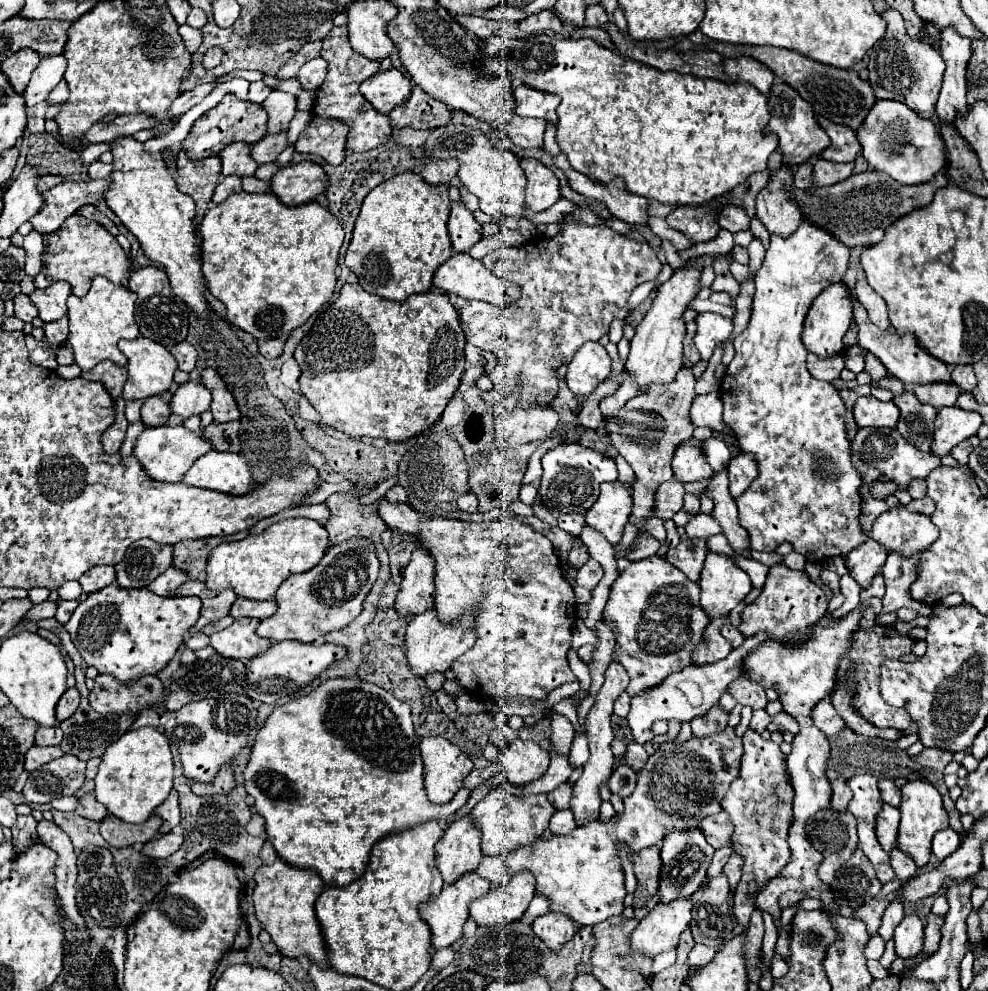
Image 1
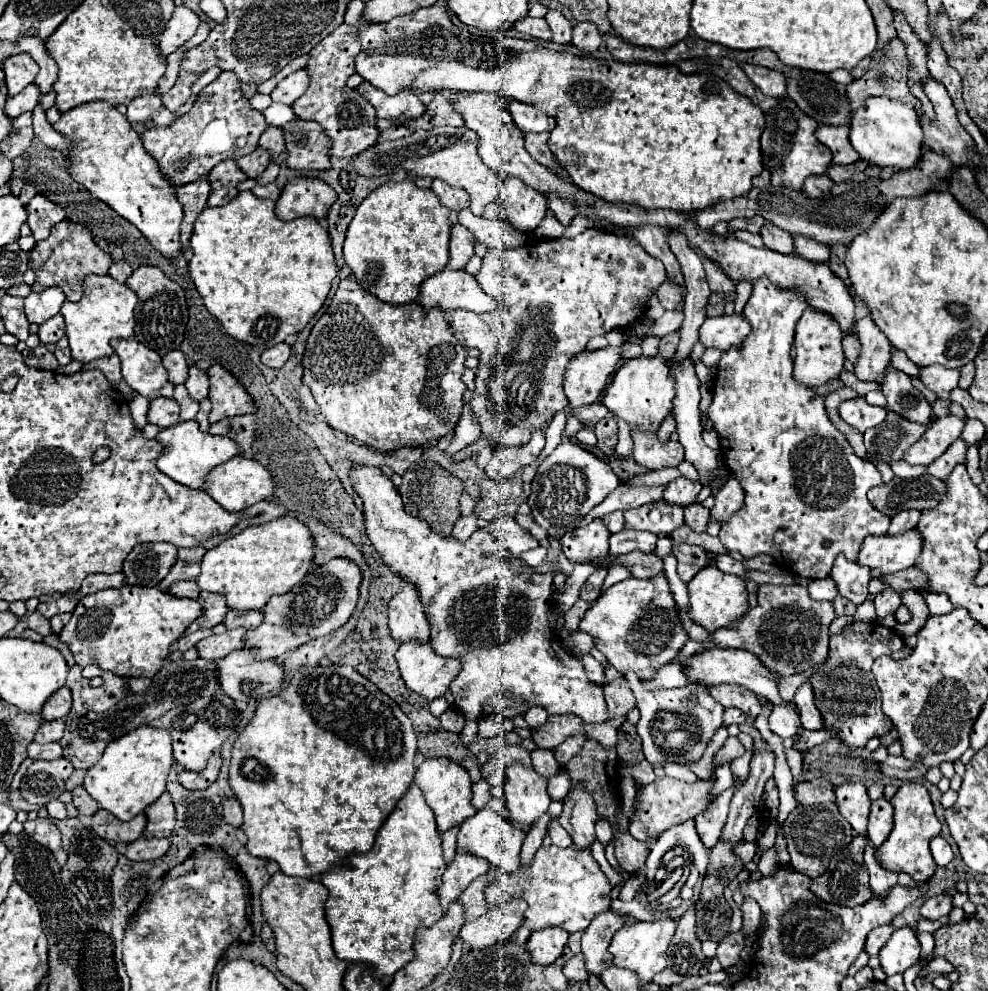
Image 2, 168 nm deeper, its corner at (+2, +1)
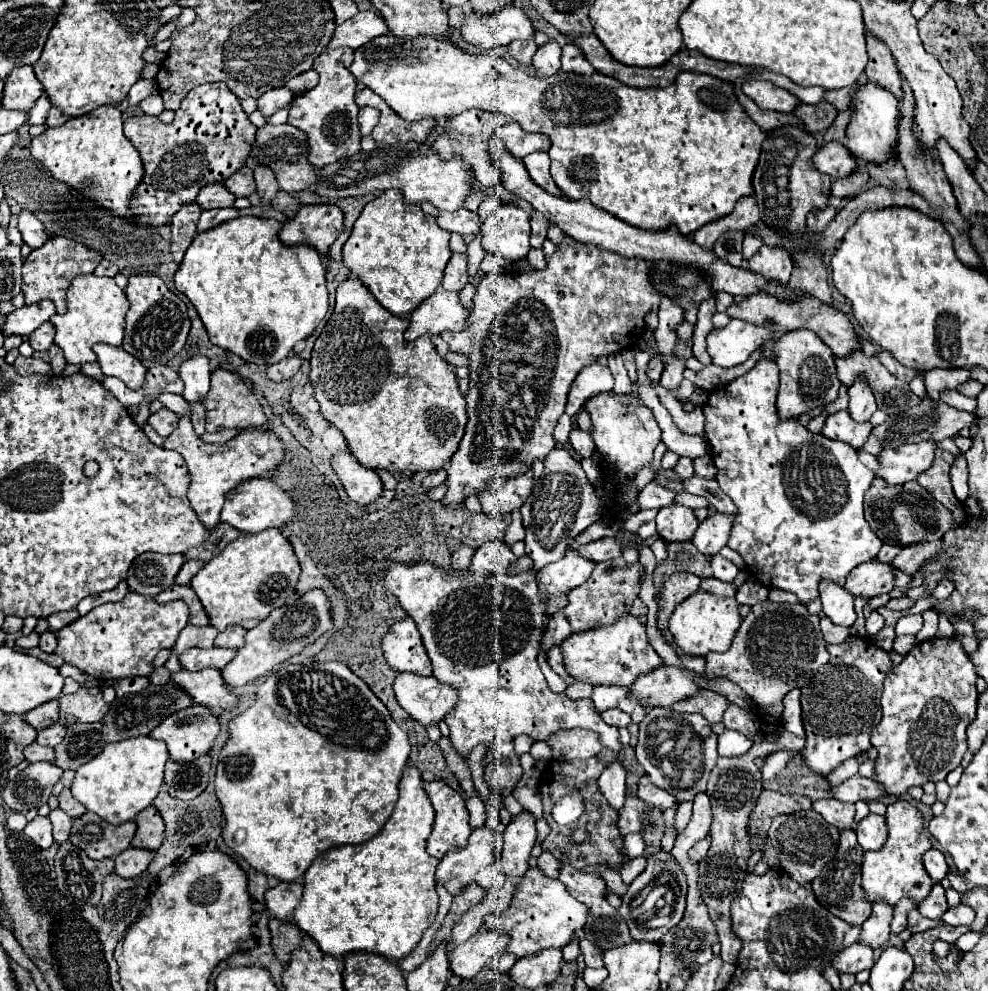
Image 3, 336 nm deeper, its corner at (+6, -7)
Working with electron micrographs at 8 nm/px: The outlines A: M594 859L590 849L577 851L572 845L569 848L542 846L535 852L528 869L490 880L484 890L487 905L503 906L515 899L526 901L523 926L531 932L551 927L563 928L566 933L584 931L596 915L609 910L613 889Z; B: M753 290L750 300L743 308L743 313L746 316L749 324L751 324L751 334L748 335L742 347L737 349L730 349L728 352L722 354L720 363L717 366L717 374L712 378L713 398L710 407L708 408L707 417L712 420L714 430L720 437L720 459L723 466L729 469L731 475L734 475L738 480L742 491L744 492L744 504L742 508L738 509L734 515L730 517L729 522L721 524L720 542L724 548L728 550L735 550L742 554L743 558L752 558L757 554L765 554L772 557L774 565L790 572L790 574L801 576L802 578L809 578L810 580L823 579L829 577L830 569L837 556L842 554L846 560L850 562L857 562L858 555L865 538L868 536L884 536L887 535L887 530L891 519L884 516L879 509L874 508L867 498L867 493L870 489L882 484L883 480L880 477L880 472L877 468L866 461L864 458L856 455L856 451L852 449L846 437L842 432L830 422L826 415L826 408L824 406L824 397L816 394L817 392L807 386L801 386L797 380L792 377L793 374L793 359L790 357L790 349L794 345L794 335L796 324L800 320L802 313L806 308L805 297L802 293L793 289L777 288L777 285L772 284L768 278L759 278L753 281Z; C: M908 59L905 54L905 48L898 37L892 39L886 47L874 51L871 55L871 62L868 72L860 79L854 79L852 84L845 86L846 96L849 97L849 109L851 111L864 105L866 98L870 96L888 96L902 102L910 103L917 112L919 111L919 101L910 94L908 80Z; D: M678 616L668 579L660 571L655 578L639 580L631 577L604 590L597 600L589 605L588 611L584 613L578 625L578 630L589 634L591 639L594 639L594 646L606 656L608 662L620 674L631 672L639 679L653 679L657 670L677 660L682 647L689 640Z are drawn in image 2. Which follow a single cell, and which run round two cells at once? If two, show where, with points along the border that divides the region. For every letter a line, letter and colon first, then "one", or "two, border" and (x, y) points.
A: one
B: one
C: one
D: one

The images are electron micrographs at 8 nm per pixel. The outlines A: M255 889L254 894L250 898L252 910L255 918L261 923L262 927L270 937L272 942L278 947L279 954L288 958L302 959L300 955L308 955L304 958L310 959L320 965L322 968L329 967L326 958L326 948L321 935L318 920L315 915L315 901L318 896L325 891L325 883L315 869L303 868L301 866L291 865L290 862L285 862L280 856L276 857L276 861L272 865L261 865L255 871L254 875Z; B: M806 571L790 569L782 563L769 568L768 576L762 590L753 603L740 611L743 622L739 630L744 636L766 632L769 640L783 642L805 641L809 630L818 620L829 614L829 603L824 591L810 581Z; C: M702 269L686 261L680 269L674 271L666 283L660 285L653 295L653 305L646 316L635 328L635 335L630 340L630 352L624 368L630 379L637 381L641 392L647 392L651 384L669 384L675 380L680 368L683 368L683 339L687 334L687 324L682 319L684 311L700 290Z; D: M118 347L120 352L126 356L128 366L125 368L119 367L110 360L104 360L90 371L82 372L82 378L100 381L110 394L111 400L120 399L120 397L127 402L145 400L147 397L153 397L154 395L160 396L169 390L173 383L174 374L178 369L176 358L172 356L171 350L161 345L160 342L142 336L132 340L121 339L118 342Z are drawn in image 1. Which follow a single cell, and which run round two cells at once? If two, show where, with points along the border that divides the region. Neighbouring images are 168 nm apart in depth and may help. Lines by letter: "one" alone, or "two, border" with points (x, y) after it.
A: one
B: one
C: one
D: two, border (125, 368), (127, 377), (123, 384), (121, 396)

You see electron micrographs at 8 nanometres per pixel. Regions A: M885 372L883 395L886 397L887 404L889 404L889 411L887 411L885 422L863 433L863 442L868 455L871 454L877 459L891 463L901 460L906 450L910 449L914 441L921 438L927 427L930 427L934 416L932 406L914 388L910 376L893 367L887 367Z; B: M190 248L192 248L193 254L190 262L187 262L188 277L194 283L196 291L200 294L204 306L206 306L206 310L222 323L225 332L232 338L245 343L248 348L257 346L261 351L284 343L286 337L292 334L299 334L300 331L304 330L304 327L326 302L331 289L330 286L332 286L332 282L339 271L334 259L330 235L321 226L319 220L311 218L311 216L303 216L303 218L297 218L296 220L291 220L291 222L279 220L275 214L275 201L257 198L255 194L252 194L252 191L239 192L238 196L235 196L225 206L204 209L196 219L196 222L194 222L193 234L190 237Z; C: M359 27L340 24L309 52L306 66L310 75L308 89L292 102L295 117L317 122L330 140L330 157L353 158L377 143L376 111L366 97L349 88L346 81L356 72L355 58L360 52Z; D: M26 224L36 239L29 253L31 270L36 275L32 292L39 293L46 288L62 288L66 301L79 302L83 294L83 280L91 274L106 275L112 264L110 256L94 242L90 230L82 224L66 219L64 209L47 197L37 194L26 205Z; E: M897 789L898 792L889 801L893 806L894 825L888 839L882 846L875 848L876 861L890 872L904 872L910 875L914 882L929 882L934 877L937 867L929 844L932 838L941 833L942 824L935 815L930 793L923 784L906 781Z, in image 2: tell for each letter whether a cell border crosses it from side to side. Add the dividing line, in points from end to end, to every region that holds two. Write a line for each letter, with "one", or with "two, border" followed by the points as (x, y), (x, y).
A: two, border (889, 411), (893, 410), (911, 421), (919, 423), (931, 421)
B: one
C: one
D: two, border (65, 219), (56, 223), (46, 237), (37, 241)
E: one

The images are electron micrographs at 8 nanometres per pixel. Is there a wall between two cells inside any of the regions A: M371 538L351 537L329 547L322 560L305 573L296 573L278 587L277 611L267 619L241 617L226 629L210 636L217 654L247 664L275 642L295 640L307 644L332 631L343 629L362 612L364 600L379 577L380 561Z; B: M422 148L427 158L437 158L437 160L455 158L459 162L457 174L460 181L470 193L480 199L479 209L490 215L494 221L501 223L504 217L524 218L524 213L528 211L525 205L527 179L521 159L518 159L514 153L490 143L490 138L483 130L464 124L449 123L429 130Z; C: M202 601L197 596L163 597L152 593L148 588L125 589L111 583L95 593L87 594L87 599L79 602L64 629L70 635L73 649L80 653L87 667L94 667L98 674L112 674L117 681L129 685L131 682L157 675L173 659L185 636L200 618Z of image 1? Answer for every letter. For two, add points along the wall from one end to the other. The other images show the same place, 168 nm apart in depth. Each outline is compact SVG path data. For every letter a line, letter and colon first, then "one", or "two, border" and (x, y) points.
A: two, border (261, 620), (257, 624), (255, 632), (261, 636), (272, 638), (275, 641)
B: one
C: one

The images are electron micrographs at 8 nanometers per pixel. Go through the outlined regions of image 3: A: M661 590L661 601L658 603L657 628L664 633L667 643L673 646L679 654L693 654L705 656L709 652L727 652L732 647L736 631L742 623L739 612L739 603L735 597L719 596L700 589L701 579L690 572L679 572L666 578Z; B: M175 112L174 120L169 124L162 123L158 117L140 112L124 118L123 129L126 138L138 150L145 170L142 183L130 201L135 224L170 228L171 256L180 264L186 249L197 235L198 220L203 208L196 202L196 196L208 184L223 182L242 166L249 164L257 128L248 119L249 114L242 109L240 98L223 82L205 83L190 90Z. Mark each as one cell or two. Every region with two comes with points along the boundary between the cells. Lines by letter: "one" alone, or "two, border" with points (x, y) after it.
A: two, border (699, 589), (682, 599), (673, 609), (667, 621), (668, 632), (673, 641), (683, 651)
B: two, border (195, 201), (184, 203), (170, 218), (168, 226)

